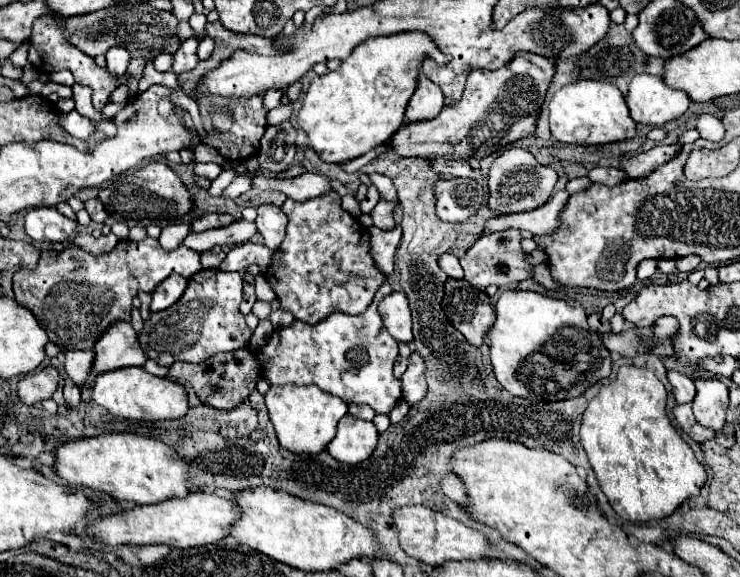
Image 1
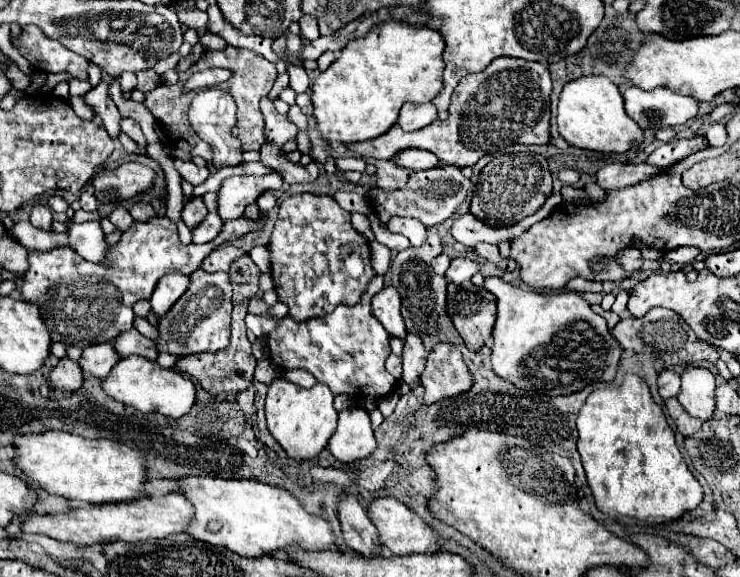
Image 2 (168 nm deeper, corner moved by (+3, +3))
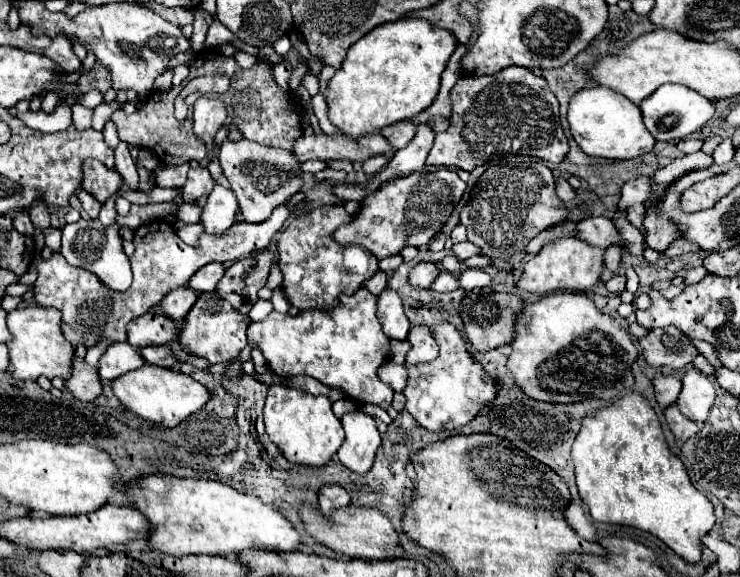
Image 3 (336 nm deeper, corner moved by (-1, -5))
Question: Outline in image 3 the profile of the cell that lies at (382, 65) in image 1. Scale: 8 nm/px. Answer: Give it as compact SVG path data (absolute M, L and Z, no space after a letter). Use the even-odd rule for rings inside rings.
M400 18L398 22L388 22L380 28L374 28L366 36L360 38L360 42L352 44L348 48L348 56L342 62L340 70L334 74L334 78L328 82L328 118L330 122L348 138L356 140L366 134L380 132L382 128L414 118L422 110L430 108L434 102L438 90L440 90L440 76L448 64L448 58L452 56L456 48L456 38L450 30L442 30L438 26L432 26L428 20L418 18Z

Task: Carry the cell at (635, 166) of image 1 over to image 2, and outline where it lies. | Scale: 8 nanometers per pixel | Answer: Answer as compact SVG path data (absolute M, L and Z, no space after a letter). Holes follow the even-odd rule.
M692 136L692 138L680 138L680 140L672 140L664 146L660 146L658 150L654 150L650 156L648 156L648 164L654 164L658 166L660 170L664 168L670 168L672 164L684 160L686 156L702 150L708 146L708 140L704 136Z

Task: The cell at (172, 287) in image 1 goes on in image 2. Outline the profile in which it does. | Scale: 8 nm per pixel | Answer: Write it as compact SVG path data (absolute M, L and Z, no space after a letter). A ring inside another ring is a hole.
M172 274L172 276L164 276L158 284L156 290L150 298L152 304L152 312L156 316L164 316L172 304L188 290L188 276L180 276L180 274Z

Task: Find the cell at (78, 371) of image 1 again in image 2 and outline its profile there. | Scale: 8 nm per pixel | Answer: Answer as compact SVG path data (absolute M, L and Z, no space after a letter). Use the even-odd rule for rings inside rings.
M110 342L104 344L94 344L84 348L82 358L80 358L80 368L84 374L88 376L96 376L96 378L106 378L108 372L120 362L120 354L112 348Z

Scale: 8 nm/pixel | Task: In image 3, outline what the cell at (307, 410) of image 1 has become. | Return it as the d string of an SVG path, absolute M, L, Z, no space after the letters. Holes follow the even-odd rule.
M270 386L264 406L264 422L270 440L294 464L324 466L336 454L344 440L342 424L334 416L328 396L312 396L304 390L288 386Z

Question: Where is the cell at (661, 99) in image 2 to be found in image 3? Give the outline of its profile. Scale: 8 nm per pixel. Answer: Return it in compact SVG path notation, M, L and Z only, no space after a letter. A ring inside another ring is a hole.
M664 84L660 86L654 94L650 94L646 100L640 104L642 110L642 120L646 130L662 142L674 142L674 140L684 140L692 132L700 130L714 114L714 102L704 100L698 92L692 92L690 88L684 88L680 84Z

